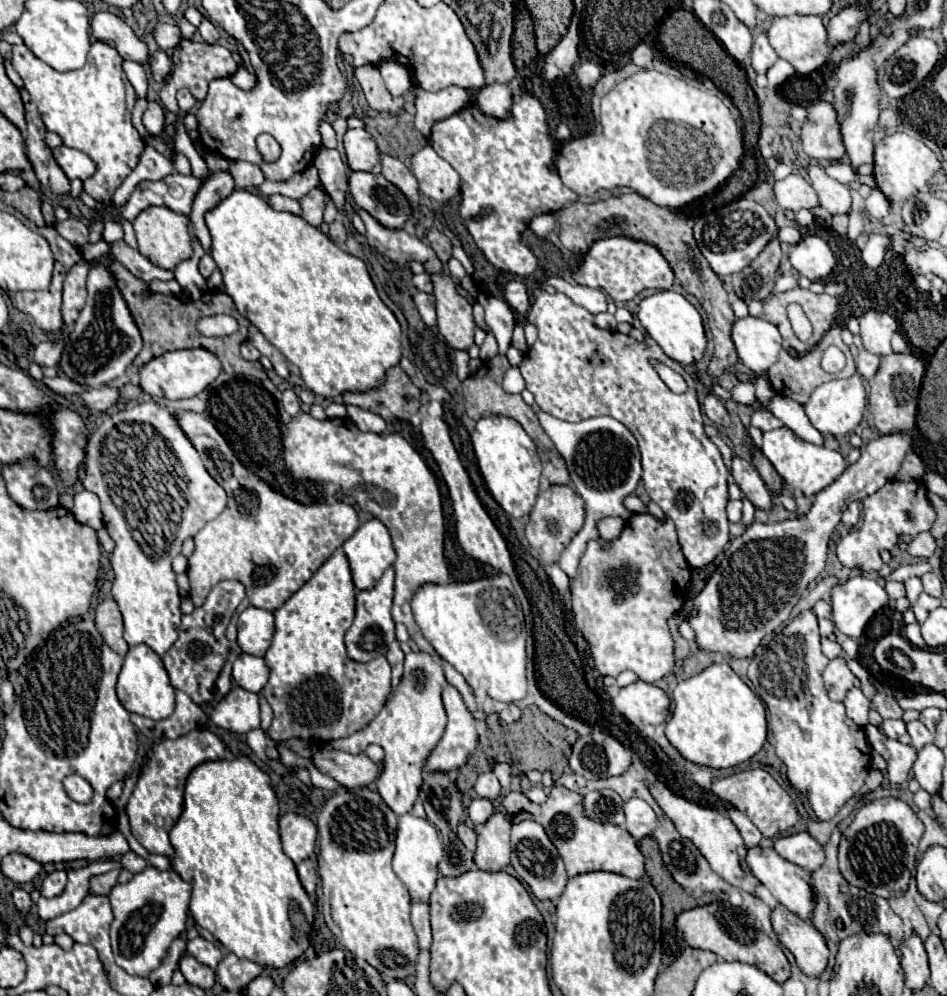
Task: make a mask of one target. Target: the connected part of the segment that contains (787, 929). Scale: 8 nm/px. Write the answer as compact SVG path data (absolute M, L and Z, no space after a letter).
M781 904L773 908L771 924L779 942L789 948L805 974L819 976L825 970L829 950L825 946L825 938L813 924L795 916Z

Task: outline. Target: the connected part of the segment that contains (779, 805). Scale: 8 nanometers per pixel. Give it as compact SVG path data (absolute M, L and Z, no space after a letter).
M745 770L739 774L727 776L723 780L715 780L711 790L721 800L725 800L725 802L733 804L735 808L739 808L741 812L745 812L765 838L775 838L797 822L797 810L795 810L791 796L765 770Z

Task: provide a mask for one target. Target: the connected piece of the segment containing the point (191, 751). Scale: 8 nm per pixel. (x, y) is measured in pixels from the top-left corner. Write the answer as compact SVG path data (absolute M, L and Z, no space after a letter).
M193 730L177 740L161 740L159 744L151 744L147 748L135 790L127 804L131 834L137 838L139 844L143 844L145 850L149 850L151 854L173 856L169 830L183 810L185 780L197 764L221 758L225 758L225 744L209 730Z

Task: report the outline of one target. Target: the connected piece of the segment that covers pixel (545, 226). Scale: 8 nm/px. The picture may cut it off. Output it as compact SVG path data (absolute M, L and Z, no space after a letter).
M539 214L539 216L535 216L535 218L531 220L529 228L533 230L535 236L543 238L543 236L547 236L549 232L553 232L553 228L555 228L555 218L553 218L553 214Z

